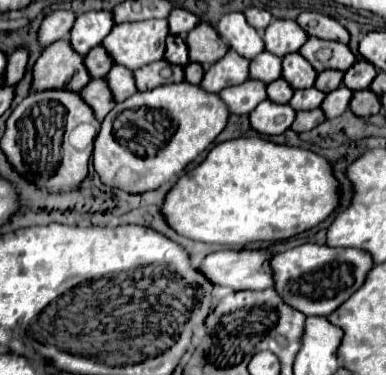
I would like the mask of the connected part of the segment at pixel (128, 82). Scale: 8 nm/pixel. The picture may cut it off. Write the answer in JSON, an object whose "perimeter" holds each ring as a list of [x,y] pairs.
{"perimeter":[[[113,65],[113,69],[107,75],[107,81],[109,81],[109,87],[111,87],[113,97],[115,97],[117,103],[125,101],[127,97],[131,97],[137,91],[133,71],[125,69],[123,65]]]}

